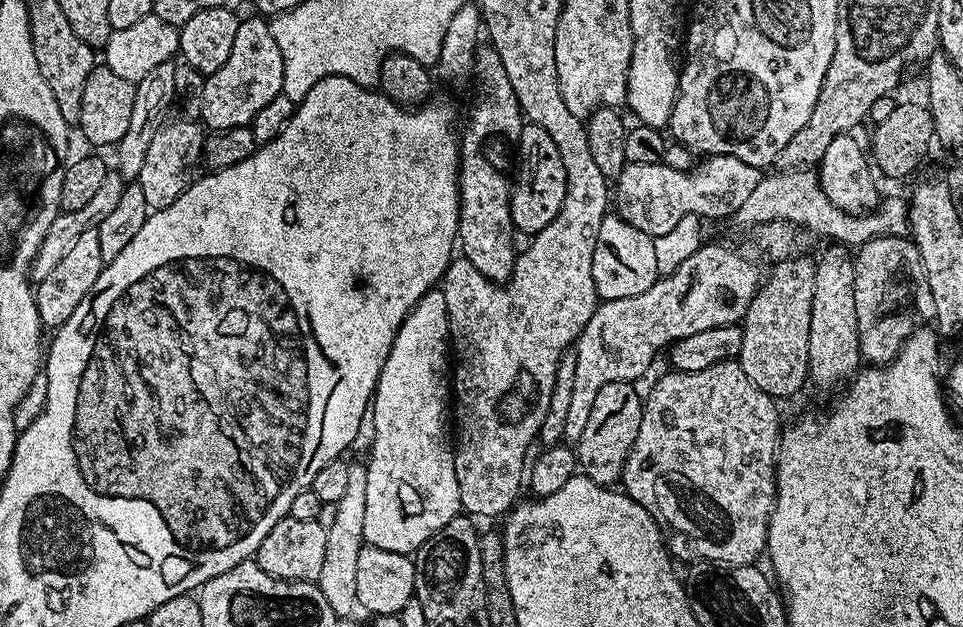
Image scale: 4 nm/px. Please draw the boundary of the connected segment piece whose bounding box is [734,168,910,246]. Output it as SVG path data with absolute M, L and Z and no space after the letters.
M808 168L795 170L778 170L774 176L765 175L734 215L735 222L745 230L751 230L756 224L774 222L775 219L786 219L794 222L798 228L808 228L817 237L829 236L829 241L845 246L859 246L879 236L908 236L909 205L900 200L886 199L875 210L856 215L844 212L830 202L823 192L819 175Z

